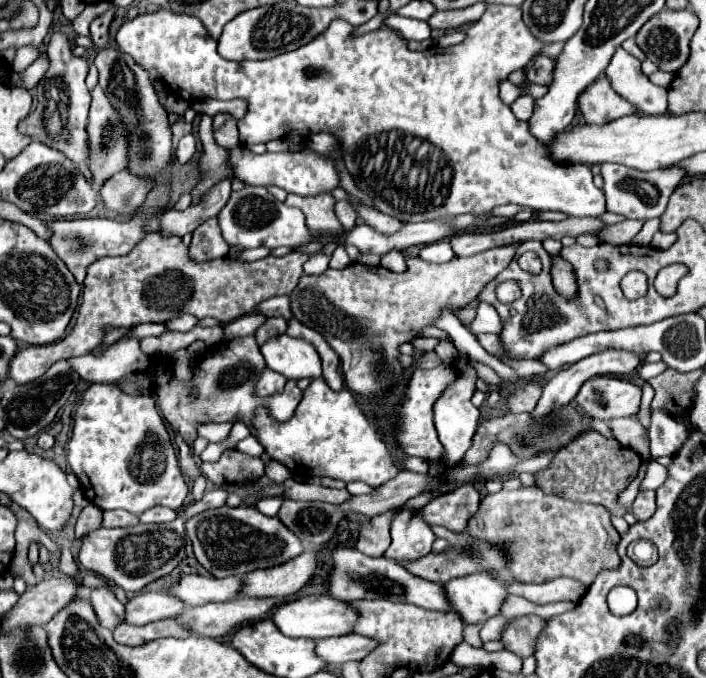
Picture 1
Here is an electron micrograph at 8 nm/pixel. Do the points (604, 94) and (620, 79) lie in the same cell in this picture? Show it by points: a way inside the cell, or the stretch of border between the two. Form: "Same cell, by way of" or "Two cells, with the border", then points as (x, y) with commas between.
Two cells, with the border (605, 73), (608, 81), (611, 81), (611, 86), (625, 100), (628, 100), (628, 103), (634, 104), (639, 112)

